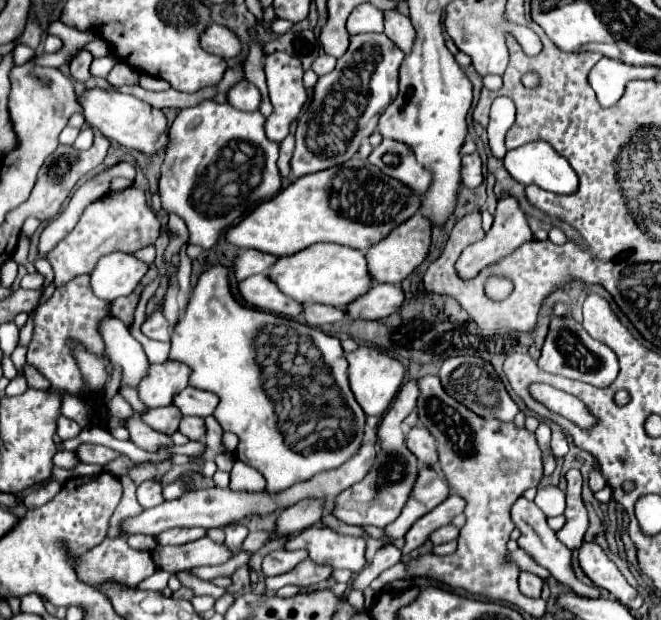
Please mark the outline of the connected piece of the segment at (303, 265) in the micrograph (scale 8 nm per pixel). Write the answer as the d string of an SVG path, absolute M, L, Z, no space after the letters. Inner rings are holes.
M313 244L293 256L283 256L269 272L273 282L279 286L281 292L295 298L301 304L333 304L339 308L347 308L353 300L367 294L373 284L369 276L367 260L361 250L353 250L341 244Z

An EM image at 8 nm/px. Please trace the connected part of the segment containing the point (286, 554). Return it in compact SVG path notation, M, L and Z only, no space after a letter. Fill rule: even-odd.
M275 550L263 558L263 574L265 576L279 576L295 568L301 560L307 558L305 550Z

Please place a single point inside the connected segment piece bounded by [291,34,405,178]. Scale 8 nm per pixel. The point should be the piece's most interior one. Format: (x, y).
(346, 104)

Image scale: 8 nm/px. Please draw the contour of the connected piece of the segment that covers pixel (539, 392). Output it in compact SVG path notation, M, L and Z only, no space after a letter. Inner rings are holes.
M531 384L529 392L533 394L533 398L539 404L543 404L551 412L575 422L579 428L585 428L585 430L593 428L595 416L575 396L571 396L571 394L563 392L563 390L557 390L557 388L549 386L549 384Z

